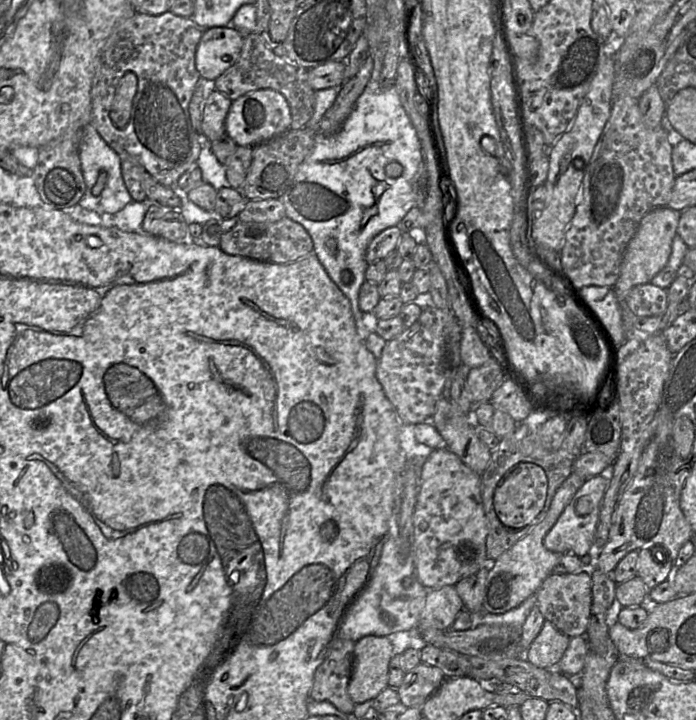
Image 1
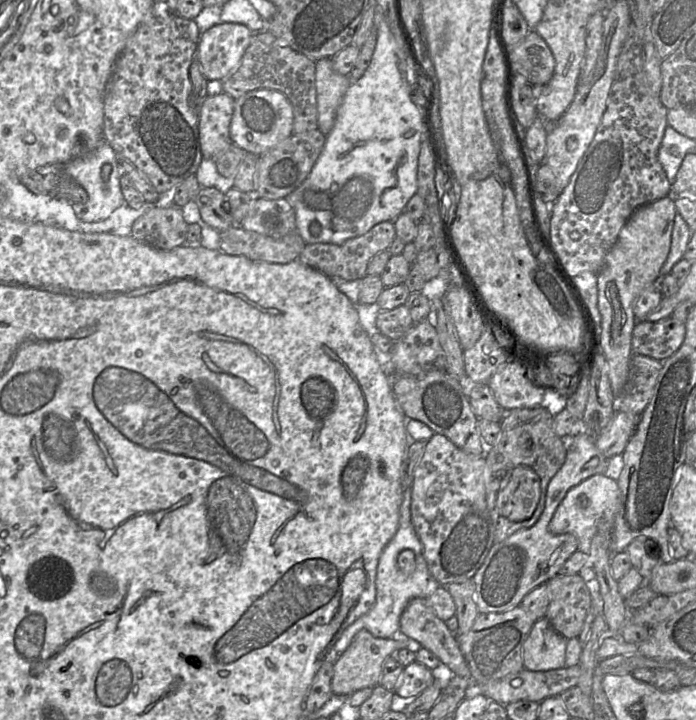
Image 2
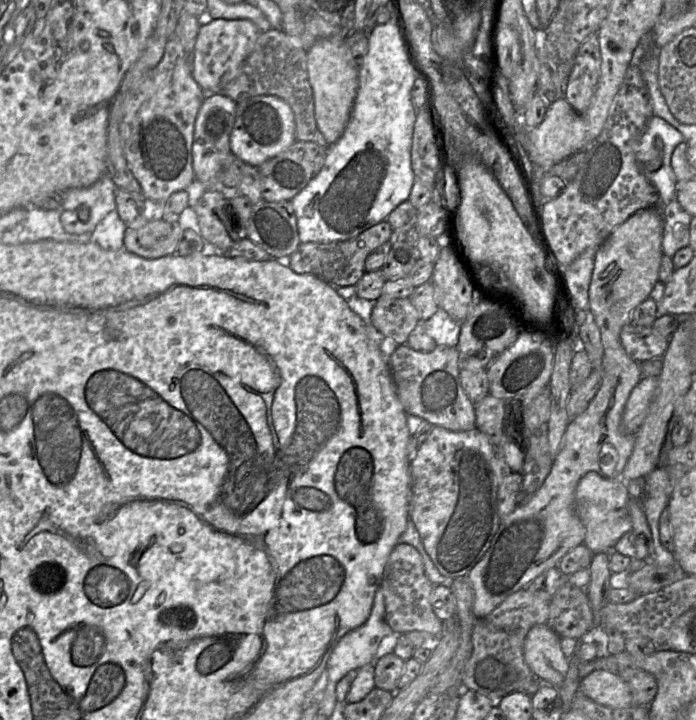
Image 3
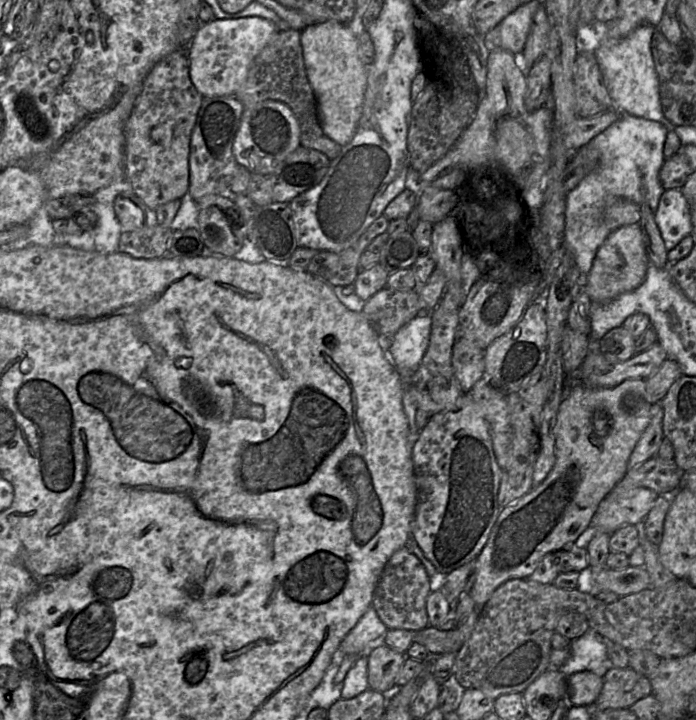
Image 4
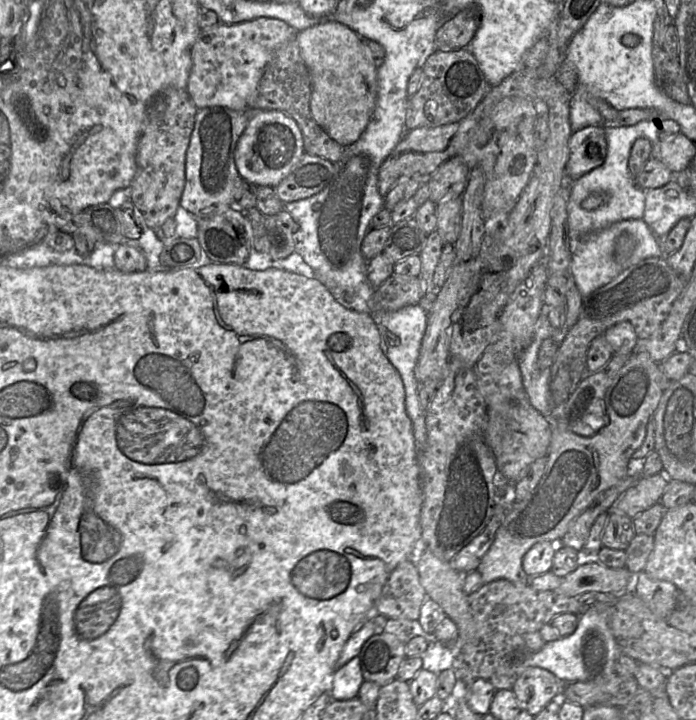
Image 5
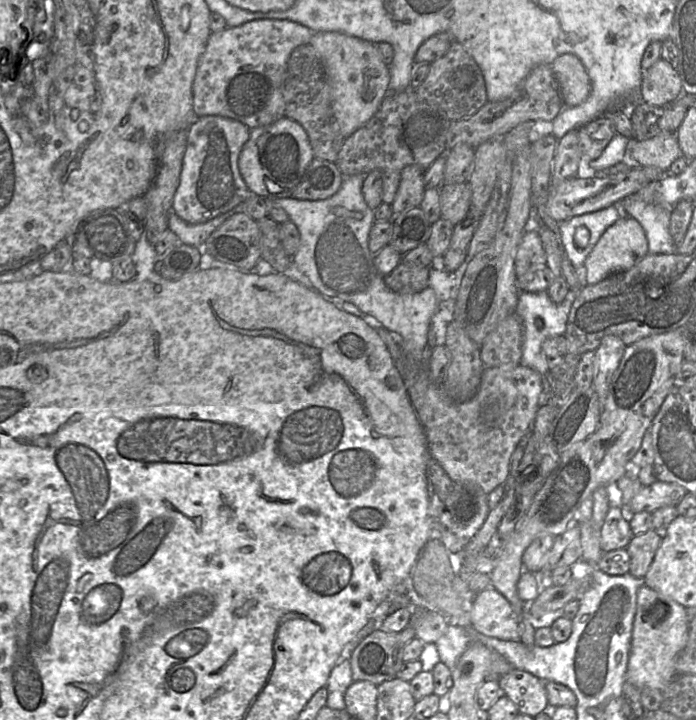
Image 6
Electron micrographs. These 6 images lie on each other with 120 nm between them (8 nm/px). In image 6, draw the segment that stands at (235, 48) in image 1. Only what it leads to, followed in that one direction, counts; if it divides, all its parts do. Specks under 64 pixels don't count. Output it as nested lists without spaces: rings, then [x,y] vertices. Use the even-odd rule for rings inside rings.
[[[259,19],[212,32],[198,61],[192,85],[196,118],[221,116],[254,129],[285,117],[283,85],[292,51],[308,44],[314,32],[289,20]]]

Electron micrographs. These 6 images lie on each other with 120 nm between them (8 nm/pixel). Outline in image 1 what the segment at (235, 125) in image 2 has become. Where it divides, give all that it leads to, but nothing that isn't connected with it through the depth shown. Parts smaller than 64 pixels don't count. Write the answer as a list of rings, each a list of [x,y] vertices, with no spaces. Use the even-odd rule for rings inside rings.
[[[260,89],[249,92],[231,103],[225,121],[226,134],[238,146],[254,147],[279,136],[290,129],[290,107],[285,97],[273,89]]]

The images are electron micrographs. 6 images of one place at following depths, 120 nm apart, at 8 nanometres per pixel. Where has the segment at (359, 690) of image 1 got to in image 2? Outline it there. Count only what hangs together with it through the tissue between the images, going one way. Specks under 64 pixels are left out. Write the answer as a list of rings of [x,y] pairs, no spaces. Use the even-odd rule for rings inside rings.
[[[361,630],[334,664],[333,694],[350,696],[358,690],[378,686],[382,676],[383,663],[390,655],[395,655],[400,649],[409,649],[416,653],[420,648],[421,646],[413,639],[399,641],[393,638],[377,638],[367,630]]]

